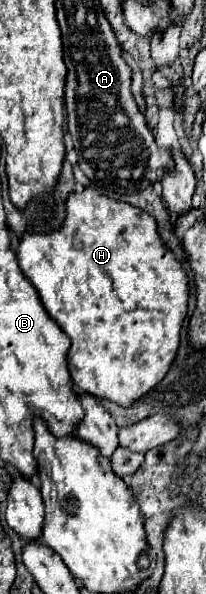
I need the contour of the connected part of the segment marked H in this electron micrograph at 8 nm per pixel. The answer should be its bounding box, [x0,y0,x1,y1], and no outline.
[18,188,188,408]

